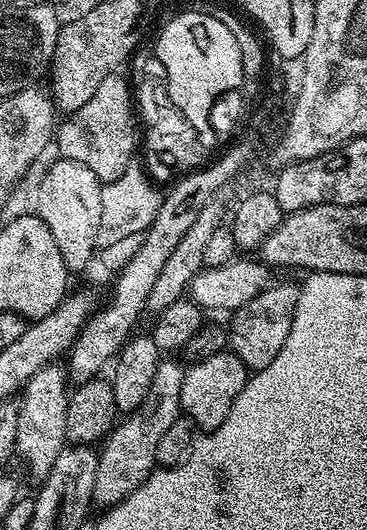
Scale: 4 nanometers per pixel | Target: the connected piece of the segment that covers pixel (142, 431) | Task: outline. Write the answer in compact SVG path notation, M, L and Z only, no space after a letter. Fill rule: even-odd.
M161 360L154 374L149 394L140 407L127 414L104 438L98 449L96 474L94 475L93 502L97 506L111 507L123 503L134 491L142 487L157 468L156 452L162 435L170 431L171 425L181 420L180 396L185 366L176 361Z

